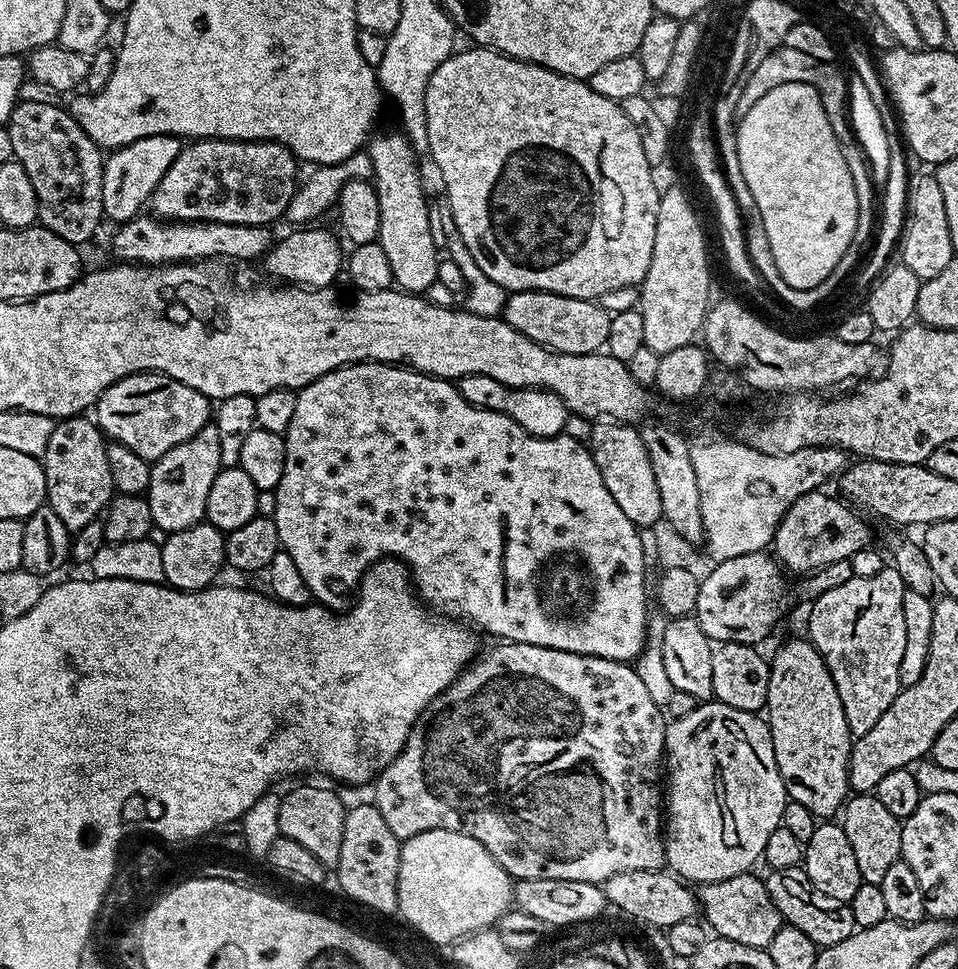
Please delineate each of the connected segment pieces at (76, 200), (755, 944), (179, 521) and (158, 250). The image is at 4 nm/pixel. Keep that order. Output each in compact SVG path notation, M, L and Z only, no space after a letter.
M21 99L10 114L6 129L13 147L13 157L30 174L30 182L34 186L34 194L38 194L39 227L58 234L58 238L66 238L66 242L77 246L84 243L100 228L105 219L102 208L102 176L105 164L105 153L97 146L90 134L78 126L71 117L67 107L59 108L56 102L28 101Z
M746 871L722 882L699 885L698 908L702 916L704 912L703 919L707 927L719 939L742 942L742 946L767 950L770 942L774 942L774 934L778 934L782 921L778 906L774 906L768 893L767 883L761 877L759 880L752 875L751 871Z
M209 422L205 428L198 430L198 434L194 434L194 438L174 446L151 465L146 499L153 525L161 528L161 533L167 534L201 523L205 519L210 486L214 486L214 478L220 470L218 430L215 423Z
M139 214L133 220L119 225L112 236L112 252L115 259L130 264L180 264L183 262L212 262L216 256L229 256L232 260L261 259L267 255L274 243L273 229L261 224L231 224L230 222L165 222L151 214Z

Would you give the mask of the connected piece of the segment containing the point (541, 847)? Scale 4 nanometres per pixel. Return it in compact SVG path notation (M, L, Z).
M511 642L497 643L497 648L492 648L488 653L481 655L479 659L468 665L461 672L460 677L447 688L438 698L434 698L428 703L420 717L416 719L416 724L412 727L412 732L408 735L408 741L404 743L404 748L396 755L394 762L380 771L379 776L374 781L376 797L374 803L376 809L382 814L382 819L386 821L386 826L390 826L391 832L402 842L414 838L423 832L430 830L450 830L451 832L461 832L486 846L486 850L492 857L507 870L513 881L529 880L530 878L554 878L555 880L569 880L570 882L590 882L591 884L603 885L604 881L614 878L614 874L623 872L633 872L634 870L646 870L654 872L663 869L666 864L664 855L665 833L662 831L662 761L665 759L664 750L664 730L666 727L666 716L662 708L655 704L650 698L649 691L646 690L645 683L638 678L635 667L631 663L623 660L611 660L610 658L598 658L597 656L587 656L586 654L574 654L566 650L554 650L546 646L534 646L533 644L514 644Z

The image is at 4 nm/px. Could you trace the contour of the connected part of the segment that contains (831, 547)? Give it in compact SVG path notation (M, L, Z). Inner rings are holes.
M817 490L798 497L776 528L774 556L785 569L811 573L869 547L868 524L840 501Z

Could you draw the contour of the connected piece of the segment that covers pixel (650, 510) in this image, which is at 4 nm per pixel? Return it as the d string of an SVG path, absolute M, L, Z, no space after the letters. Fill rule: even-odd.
M624 422L593 423L590 451L602 474L602 482L606 482L606 490L610 490L622 514L626 514L626 518L637 526L661 523L662 498L658 498L658 482L654 482L654 470L650 466L646 446L642 446L639 431Z

